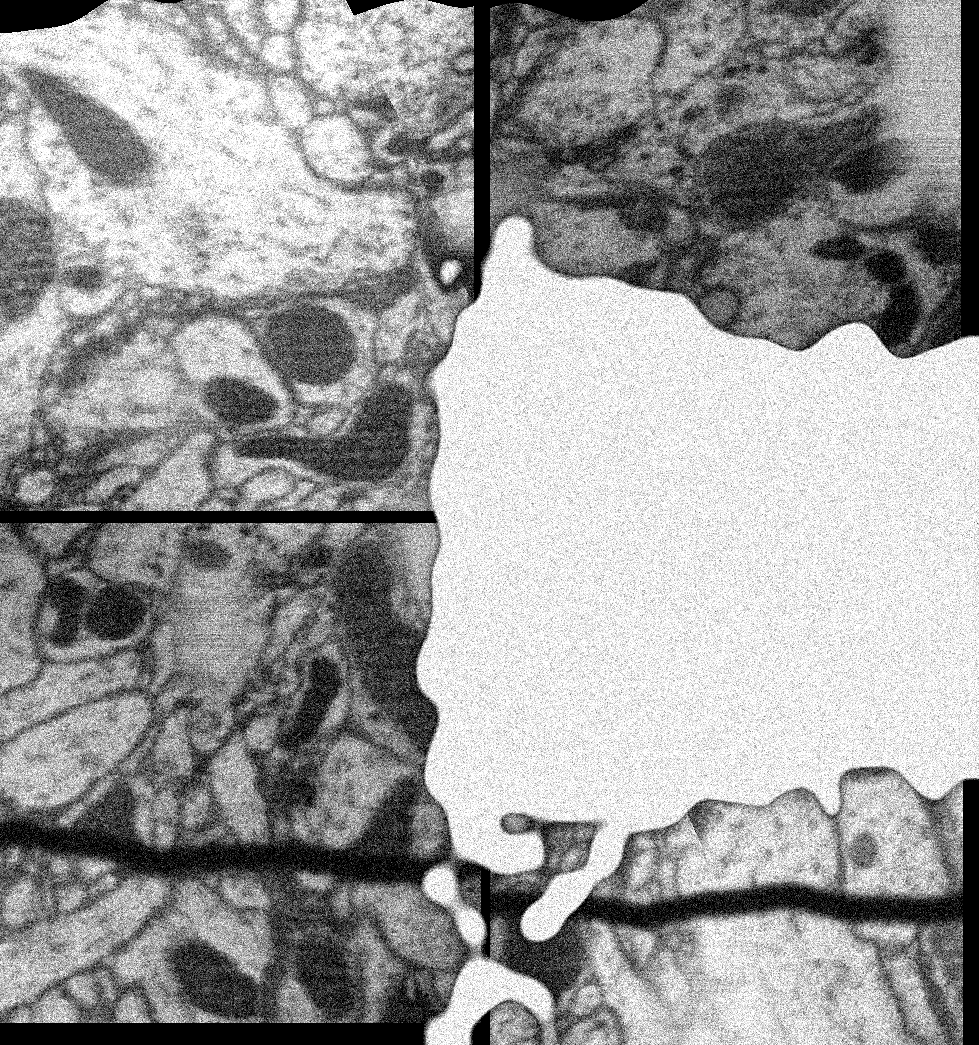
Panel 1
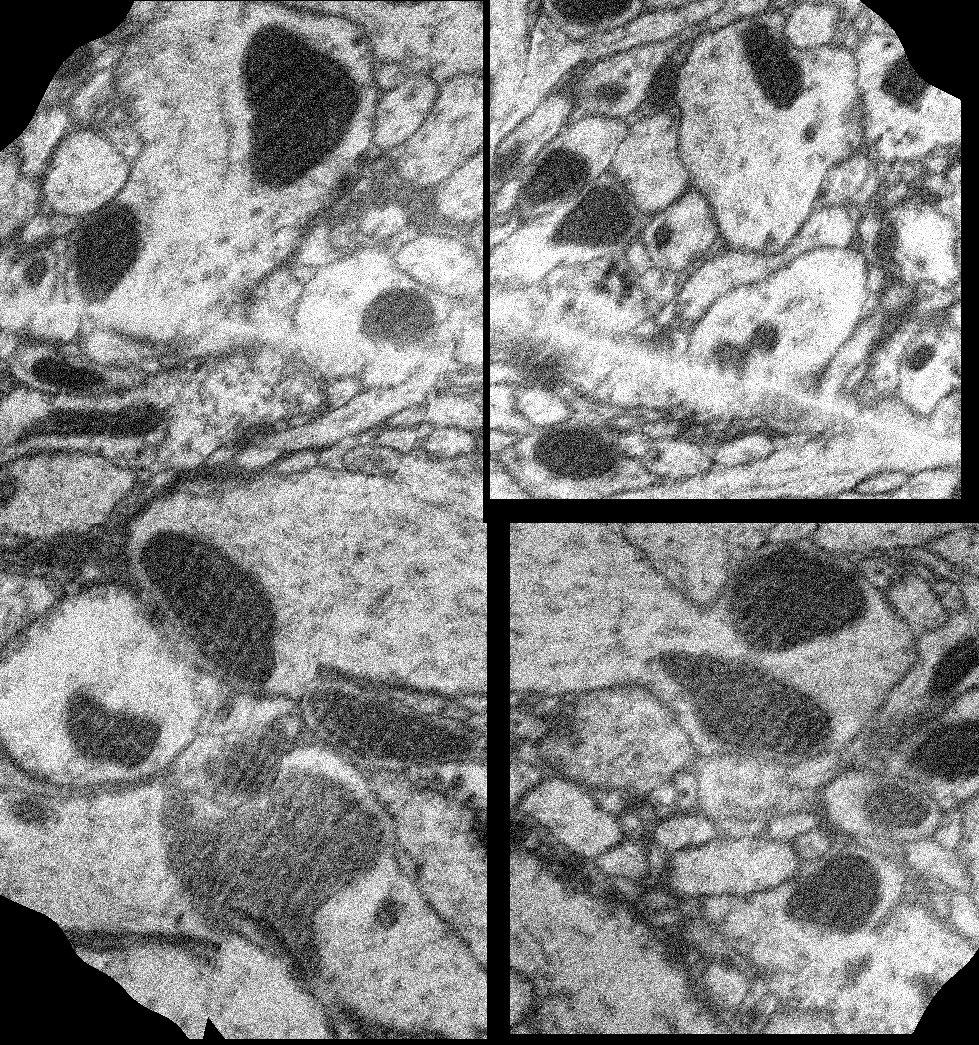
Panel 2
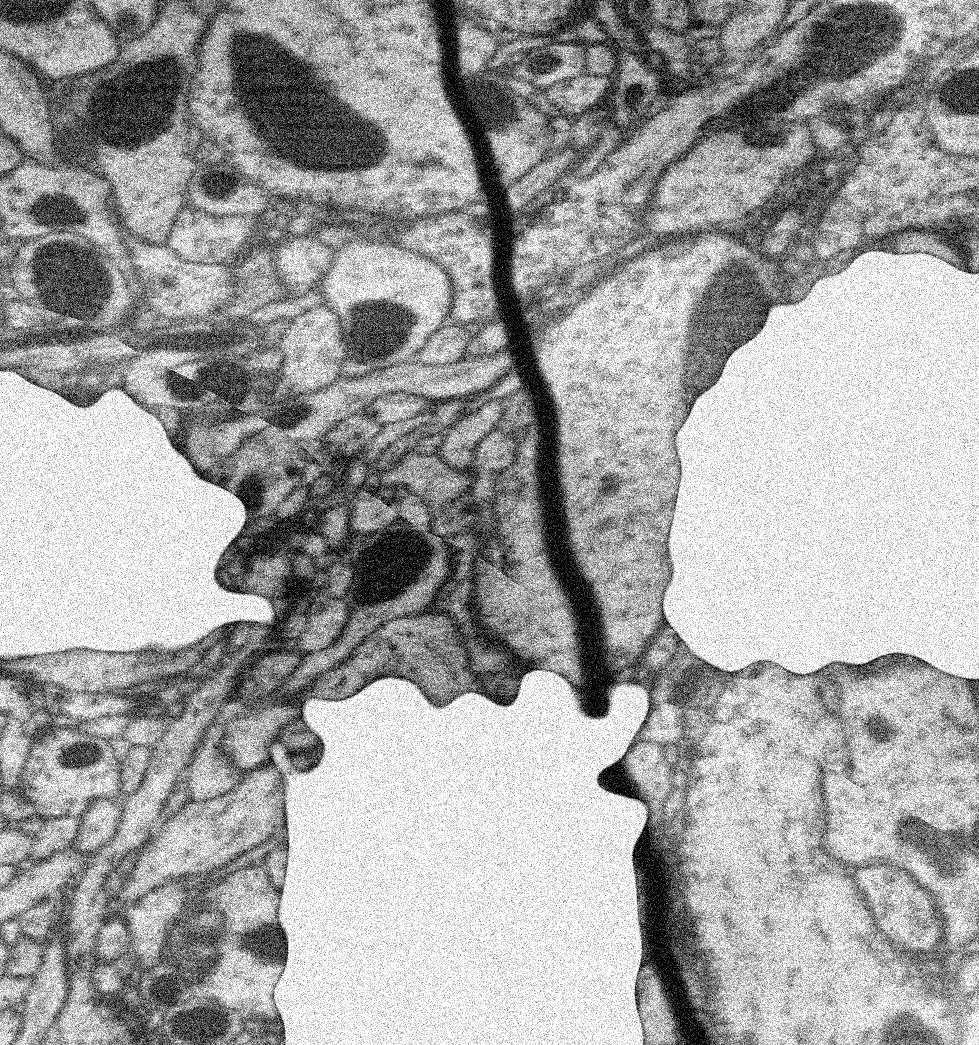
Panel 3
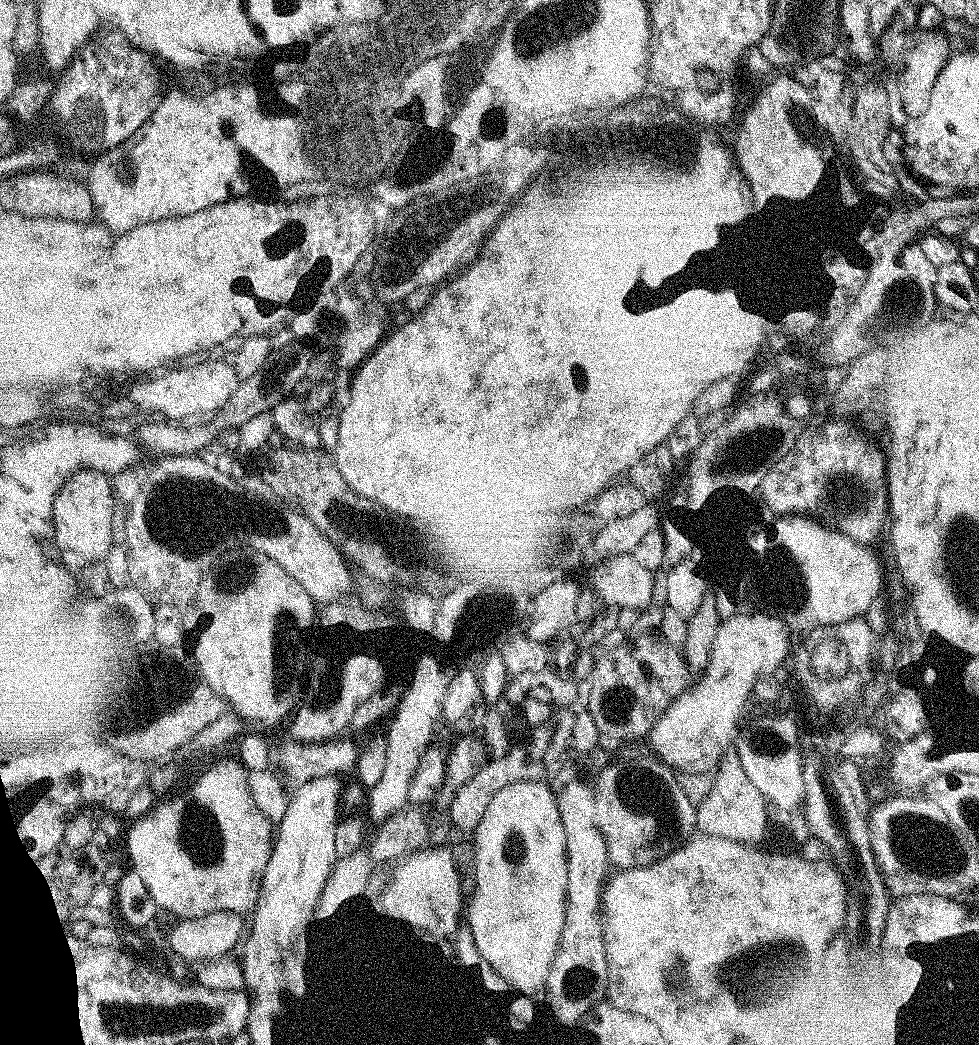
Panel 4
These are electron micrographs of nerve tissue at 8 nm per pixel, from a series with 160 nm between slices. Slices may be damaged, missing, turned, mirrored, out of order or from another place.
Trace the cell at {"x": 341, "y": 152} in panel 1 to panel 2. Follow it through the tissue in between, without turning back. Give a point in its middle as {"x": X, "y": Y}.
{"x": 88, "y": 170}

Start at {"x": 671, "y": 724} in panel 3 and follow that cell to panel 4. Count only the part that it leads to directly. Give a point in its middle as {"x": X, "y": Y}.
{"x": 249, "y": 361}

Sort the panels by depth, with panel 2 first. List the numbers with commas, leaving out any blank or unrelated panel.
2, 3, 4, 1

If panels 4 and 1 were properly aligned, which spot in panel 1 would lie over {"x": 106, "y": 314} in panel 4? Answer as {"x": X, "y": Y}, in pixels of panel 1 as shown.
{"x": 775, "y": 965}

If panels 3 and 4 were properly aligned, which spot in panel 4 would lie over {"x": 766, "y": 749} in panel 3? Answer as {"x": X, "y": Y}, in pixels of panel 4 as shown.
{"x": 222, "y": 258}

